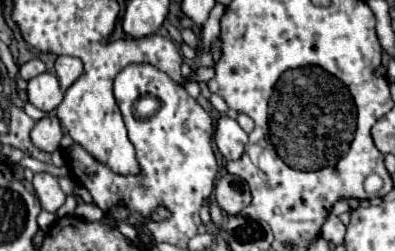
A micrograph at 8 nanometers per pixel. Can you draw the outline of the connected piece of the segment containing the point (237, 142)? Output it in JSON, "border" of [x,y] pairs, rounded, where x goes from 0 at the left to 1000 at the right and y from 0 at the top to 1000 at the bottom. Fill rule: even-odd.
{"border":[[[575,458],[554,474],[544,514],[544,570],[575,641],[605,633],[615,618],[620,562],[625,562],[625,530],[600,498],[595,474],[580,474]]]}

